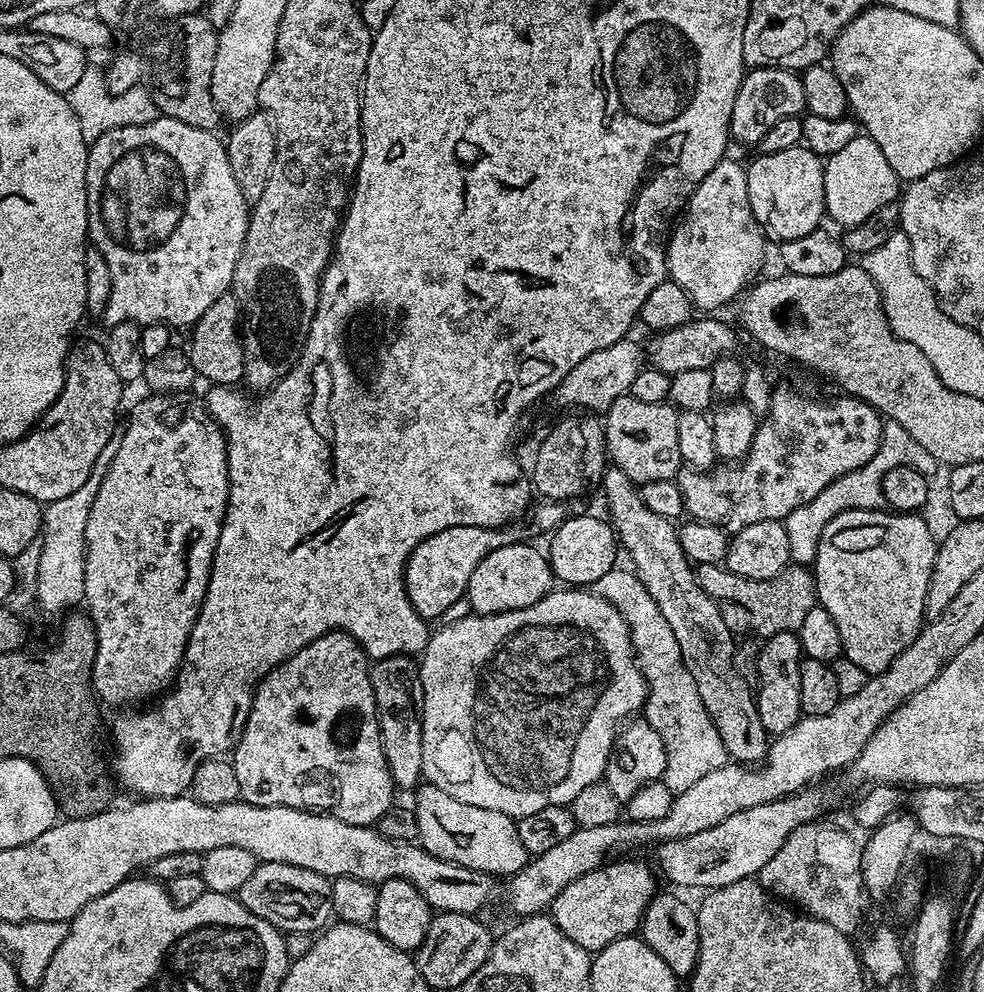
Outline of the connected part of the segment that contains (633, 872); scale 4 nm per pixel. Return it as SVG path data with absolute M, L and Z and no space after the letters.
M616 858L602 868L582 874L582 878L570 882L570 886L554 898L550 909L552 920L570 942L578 942L578 946L590 954L601 952L618 938L633 935L639 929L648 904L657 895L657 873L652 873L640 860L628 859L632 858Z

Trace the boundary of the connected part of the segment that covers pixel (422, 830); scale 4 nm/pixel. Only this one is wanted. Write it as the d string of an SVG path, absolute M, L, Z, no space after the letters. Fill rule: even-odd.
M424 782L415 789L418 843L431 856L458 866L466 866L475 872L486 872L493 878L511 878L523 870L530 857L522 838L518 838L518 826L511 816L498 810L482 810L482 806L470 806L450 798L446 790Z

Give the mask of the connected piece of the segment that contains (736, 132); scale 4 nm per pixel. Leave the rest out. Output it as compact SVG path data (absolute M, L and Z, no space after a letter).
M754 68L745 71L744 81L738 90L738 98L734 98L734 110L730 114L728 127L731 139L740 144L759 145L760 140L774 126L774 122L782 122L782 118L800 116L805 111L804 107L804 82L793 69L790 68Z

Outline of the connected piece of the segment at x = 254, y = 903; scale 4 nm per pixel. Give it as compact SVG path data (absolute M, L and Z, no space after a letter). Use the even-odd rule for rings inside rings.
M259 863L236 897L252 914L257 914L285 933L315 933L327 925L326 919L330 920L333 913L329 877L288 863Z

